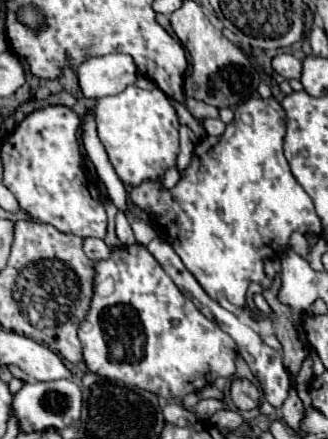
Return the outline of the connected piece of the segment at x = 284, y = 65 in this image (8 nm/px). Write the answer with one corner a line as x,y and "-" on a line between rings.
278,54
274,60
272,60
272,68
284,76
286,80
290,78
300,78
302,74
302,62
296,60
292,54

